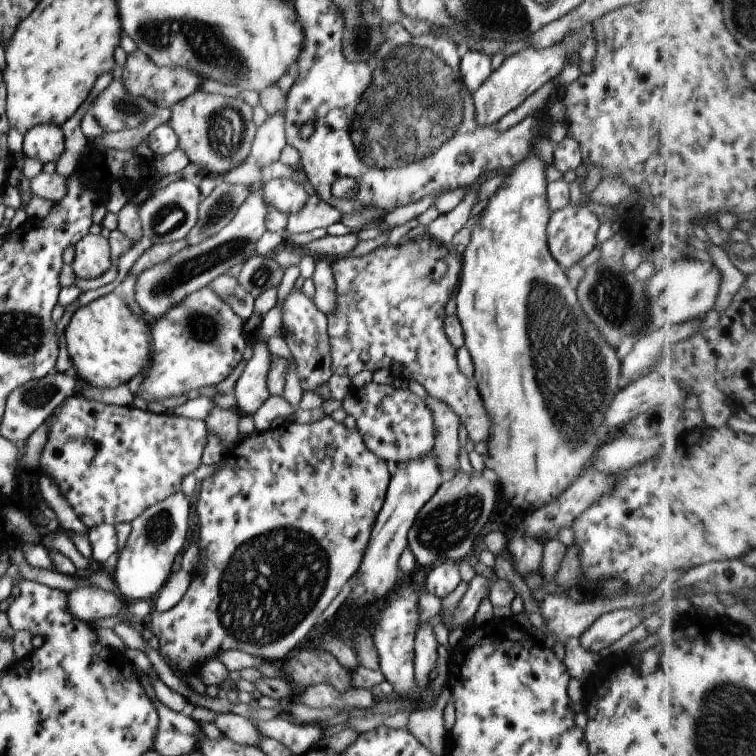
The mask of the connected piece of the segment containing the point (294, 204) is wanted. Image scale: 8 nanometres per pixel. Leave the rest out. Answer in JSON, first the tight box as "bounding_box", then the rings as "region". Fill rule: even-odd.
{"bounding_box":[261,179,310,216],"region":[[[290,179],[267,181],[261,192],[270,206],[288,216],[300,212],[310,196],[302,185]]]}

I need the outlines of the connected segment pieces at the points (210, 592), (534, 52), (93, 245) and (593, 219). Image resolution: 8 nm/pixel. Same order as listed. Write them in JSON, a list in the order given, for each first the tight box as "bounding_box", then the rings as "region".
[{"bounding_box":[148,415,391,683],"region":[[[326,415],[321,420],[313,423],[303,422],[299,424],[286,420],[282,426],[268,426],[265,427],[265,430],[257,429],[228,450],[222,461],[221,467],[216,469],[211,476],[198,483],[196,514],[198,514],[198,522],[200,522],[197,545],[199,547],[199,559],[197,566],[193,568],[190,574],[189,587],[174,607],[164,612],[154,611],[148,625],[154,636],[154,644],[162,658],[174,674],[187,683],[189,673],[197,676],[198,672],[194,672],[196,666],[208,659],[218,658],[227,650],[244,651],[272,662],[285,660],[286,654],[290,650],[294,650],[301,640],[307,638],[310,630],[314,628],[318,616],[338,596],[340,588],[344,588],[344,584],[352,578],[352,574],[356,574],[391,479],[387,462],[378,458],[366,448],[359,430],[346,428],[342,423],[332,419],[330,415]]]},{"bounding_box":[473,40,572,127],"region":[[[562,40],[548,48],[538,50],[530,47],[506,57],[499,68],[492,71],[488,80],[473,92],[476,124],[487,127],[496,125],[502,116],[518,108],[540,86],[560,74],[563,66],[567,64],[566,55],[569,57],[572,52]]]},{"bounding_box":[71,233,113,280],"region":[[[88,233],[75,244],[71,262],[76,277],[92,280],[102,276],[113,264],[110,241],[101,234]]]},{"bounding_box":[547,203,601,273],"region":[[[568,203],[564,208],[558,209],[551,213],[547,224],[547,243],[551,255],[566,273],[567,270],[574,266],[579,260],[582,260],[588,252],[592,252],[597,245],[597,232],[601,222],[599,218],[587,207],[587,204],[574,204],[570,206]]]}]

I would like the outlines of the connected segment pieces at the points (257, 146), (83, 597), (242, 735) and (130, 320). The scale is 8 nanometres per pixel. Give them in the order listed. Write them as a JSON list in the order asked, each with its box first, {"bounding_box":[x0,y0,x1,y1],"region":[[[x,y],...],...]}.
[{"bounding_box":[252,115,287,167],"region":[[[284,115],[269,116],[265,124],[257,128],[252,143],[253,155],[261,167],[276,162],[287,145]]]},{"bounding_box":[67,585,128,623],"region":[[[92,585],[70,591],[67,601],[73,616],[85,623],[117,616],[128,605],[117,592],[100,590]]]},{"bounding_box":[214,713,263,747],"region":[[[234,713],[217,714],[214,724],[232,742],[244,746],[258,747],[263,734],[252,719]]]},{"bounding_box":[65,292,151,389],"region":[[[113,292],[100,297],[85,307],[76,309],[65,327],[67,349],[72,359],[72,371],[84,379],[88,386],[113,389],[132,377],[143,373],[151,363],[151,321],[145,315],[138,315]]]}]

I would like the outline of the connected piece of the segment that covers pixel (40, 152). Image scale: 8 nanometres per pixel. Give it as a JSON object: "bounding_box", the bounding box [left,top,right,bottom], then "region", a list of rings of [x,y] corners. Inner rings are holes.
{"bounding_box":[23,123,65,164],"region":[[[42,123],[33,126],[23,136],[23,154],[42,164],[56,163],[65,149],[65,138],[61,126]]]}

